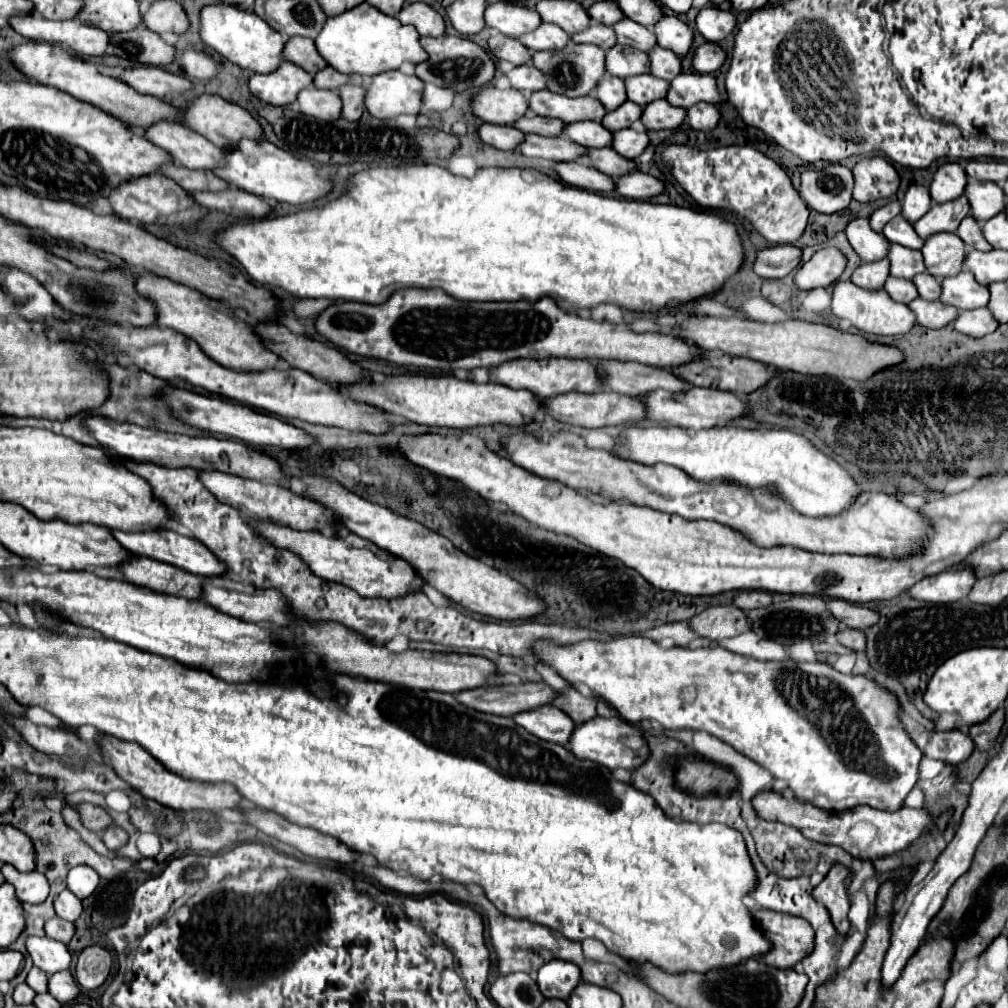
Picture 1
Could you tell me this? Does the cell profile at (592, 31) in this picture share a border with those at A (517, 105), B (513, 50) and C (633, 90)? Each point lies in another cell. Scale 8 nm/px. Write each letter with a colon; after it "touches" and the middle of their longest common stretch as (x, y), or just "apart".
A: apart
B: apart
C: apart

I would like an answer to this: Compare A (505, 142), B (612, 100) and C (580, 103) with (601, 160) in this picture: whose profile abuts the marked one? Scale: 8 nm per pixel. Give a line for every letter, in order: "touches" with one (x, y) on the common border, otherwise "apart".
A: apart
B: apart
C: apart

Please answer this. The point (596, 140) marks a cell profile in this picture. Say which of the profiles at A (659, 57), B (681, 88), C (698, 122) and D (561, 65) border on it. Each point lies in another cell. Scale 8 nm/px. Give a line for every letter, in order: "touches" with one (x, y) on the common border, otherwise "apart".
A: apart
B: apart
C: apart
D: apart

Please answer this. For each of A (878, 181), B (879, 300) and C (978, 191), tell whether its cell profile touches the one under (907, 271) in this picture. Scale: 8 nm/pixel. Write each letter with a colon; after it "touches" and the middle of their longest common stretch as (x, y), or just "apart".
A: apart
B: apart
C: apart

